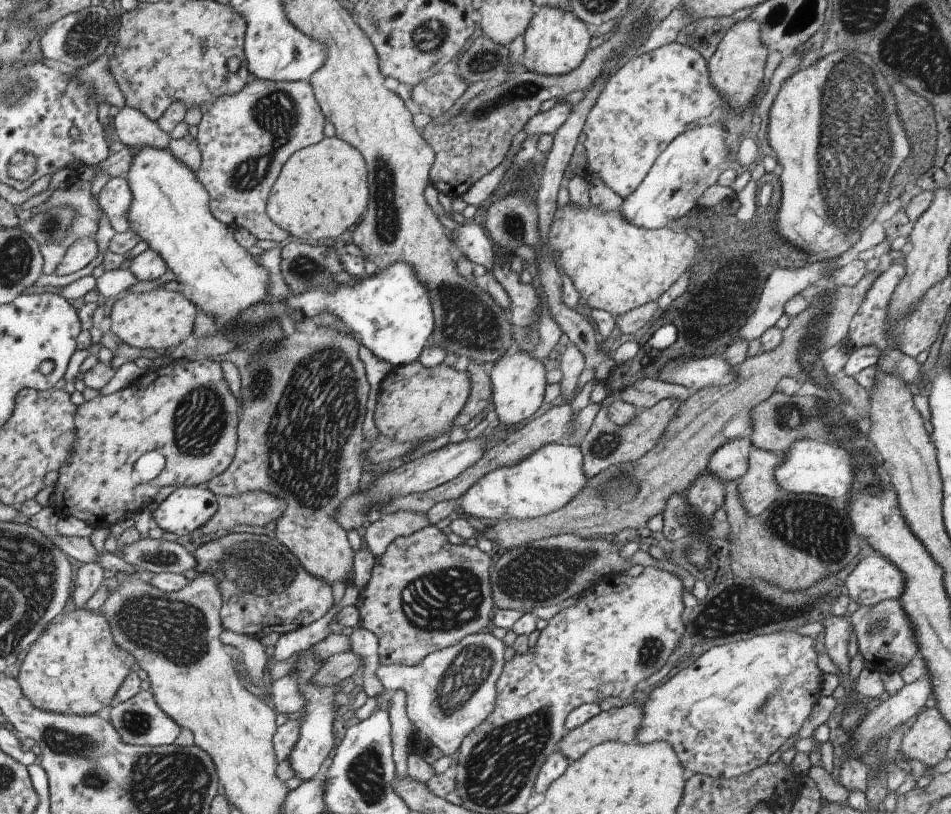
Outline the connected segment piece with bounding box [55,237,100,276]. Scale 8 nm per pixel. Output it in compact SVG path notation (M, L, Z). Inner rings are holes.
M80 237L67 248L63 261L55 273L62 276L82 270L98 256L99 252L100 248L95 237Z

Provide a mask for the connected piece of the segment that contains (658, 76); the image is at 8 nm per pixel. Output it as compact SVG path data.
M678 41L669 42L660 48L651 50L650 52L642 55L630 55L625 62L614 72L613 76L610 75L607 80L607 85L604 90L599 94L596 104L592 107L592 110L588 113L585 125L583 126L583 132L586 134L587 139L585 141L585 149L587 154L587 172L590 174L589 178L598 176L608 188L611 188L618 196L622 198L632 194L634 190L638 188L638 185L645 179L645 176L650 172L654 161L666 150L666 147L684 131L691 128L694 124L703 122L712 118L719 112L721 106L724 106L725 99L719 92L713 87L713 84L709 79L709 70L707 60L691 46L679 43Z

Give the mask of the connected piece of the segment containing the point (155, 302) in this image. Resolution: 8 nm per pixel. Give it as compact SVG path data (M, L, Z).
M162 287L142 294L124 293L112 304L109 334L130 346L172 351L192 337L196 315L197 306L185 293Z

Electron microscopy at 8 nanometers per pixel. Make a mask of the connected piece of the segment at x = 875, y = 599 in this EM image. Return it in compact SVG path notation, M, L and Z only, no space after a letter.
M864 557L849 572L846 595L862 606L898 599L905 585L900 569L886 557Z

